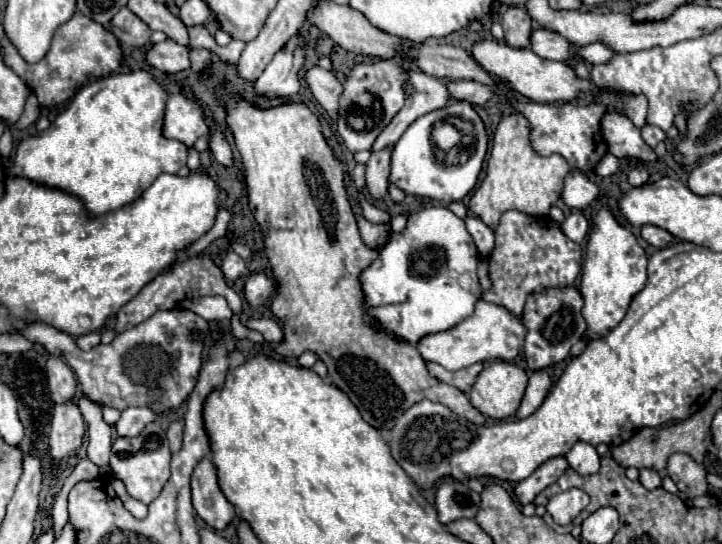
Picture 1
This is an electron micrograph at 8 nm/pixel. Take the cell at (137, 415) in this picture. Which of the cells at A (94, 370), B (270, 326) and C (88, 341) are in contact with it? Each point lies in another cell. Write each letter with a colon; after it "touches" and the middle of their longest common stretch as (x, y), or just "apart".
A: touches (144, 406)
B: apart
C: apart

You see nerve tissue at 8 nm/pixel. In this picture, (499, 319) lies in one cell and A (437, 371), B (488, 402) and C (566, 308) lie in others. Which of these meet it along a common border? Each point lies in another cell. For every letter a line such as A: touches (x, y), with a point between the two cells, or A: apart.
A: touches (456, 369)
B: touches (501, 360)
C: touches (525, 334)

